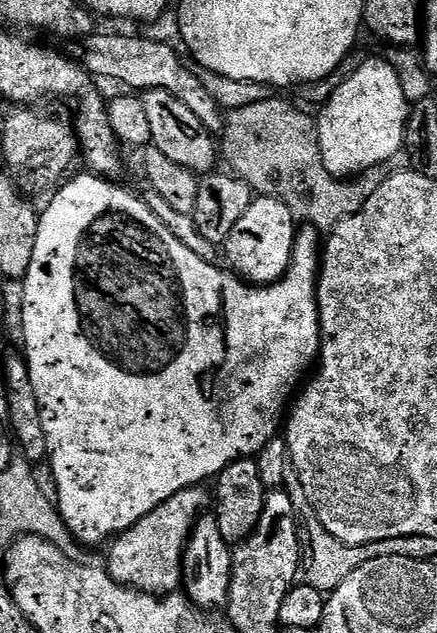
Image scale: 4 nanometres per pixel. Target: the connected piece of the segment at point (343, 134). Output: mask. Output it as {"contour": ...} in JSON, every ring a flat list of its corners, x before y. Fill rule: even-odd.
{"contour":[[369,58,326,97,316,117,320,152,324,166,333,176,351,176,371,166,397,158,405,144,409,120,409,101,399,76,388,61]]}

